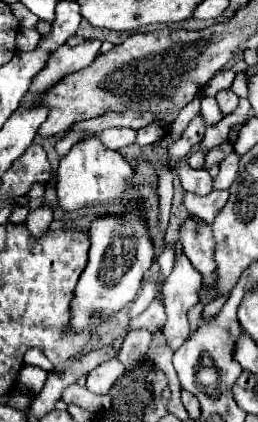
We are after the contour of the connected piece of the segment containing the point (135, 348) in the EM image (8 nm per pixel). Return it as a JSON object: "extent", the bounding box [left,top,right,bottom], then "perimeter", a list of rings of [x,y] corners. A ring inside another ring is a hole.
{"extent":[118,331,152,369],"perimeter":[[[130,331],[120,353],[118,353],[118,359],[128,367],[132,369],[148,351],[148,345],[150,345],[150,339],[152,339],[152,333],[150,331]]]}

